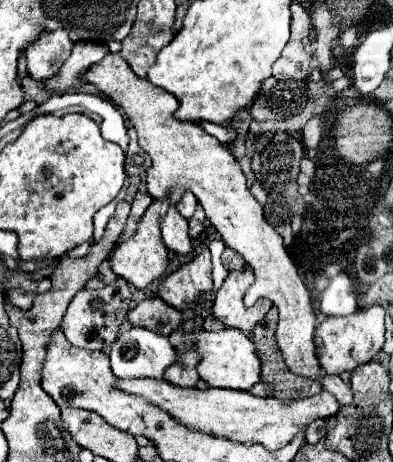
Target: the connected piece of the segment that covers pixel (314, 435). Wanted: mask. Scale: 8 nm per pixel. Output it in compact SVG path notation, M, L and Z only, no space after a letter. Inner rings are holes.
M317 419L312 422L306 432L306 442L309 444L316 444L321 438L323 438L326 433L326 422L324 419Z

